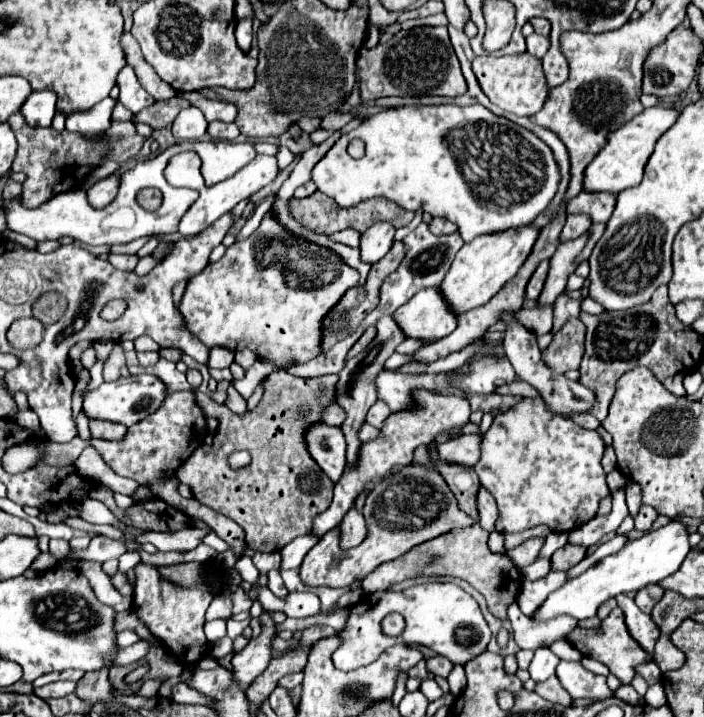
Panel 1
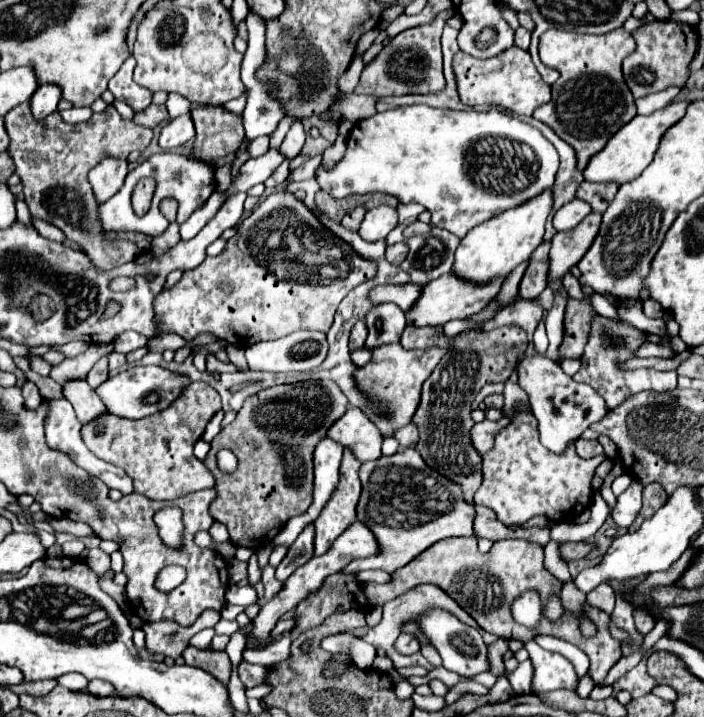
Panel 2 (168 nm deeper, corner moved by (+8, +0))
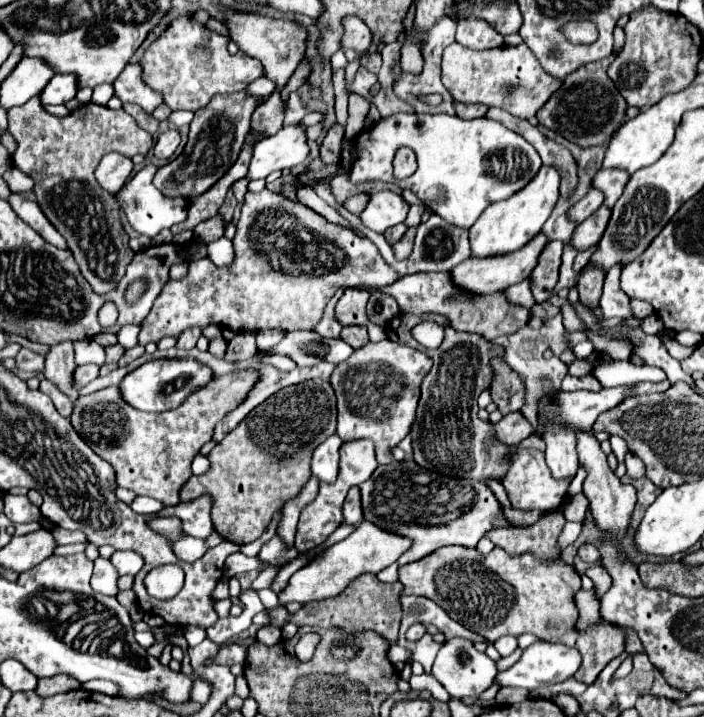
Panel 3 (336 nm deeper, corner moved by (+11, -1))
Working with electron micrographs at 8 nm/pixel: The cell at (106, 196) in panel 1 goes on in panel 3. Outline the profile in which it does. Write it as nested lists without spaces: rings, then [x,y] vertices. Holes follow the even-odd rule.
[[[108,153],[96,167],[94,175],[102,189],[116,195],[120,191],[120,187],[128,181],[130,171],[132,171],[132,161],[128,157],[118,155],[118,153]]]

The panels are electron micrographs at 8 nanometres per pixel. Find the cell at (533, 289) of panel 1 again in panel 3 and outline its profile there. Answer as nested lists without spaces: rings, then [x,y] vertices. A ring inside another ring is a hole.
[[[548,241],[538,257],[538,265],[530,273],[530,281],[532,281],[530,289],[532,289],[536,303],[546,301],[558,281],[558,267],[560,267],[562,249],[564,249],[562,241]]]

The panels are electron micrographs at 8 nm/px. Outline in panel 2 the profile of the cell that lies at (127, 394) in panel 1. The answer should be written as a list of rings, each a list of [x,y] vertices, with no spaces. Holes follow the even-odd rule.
[[[135,366],[135,368],[127,368],[125,372],[119,372],[117,376],[109,378],[95,392],[101,396],[101,400],[109,412],[113,412],[115,416],[137,420],[137,418],[145,418],[145,416],[165,410],[171,402],[175,402],[179,398],[179,394],[189,384],[191,384],[189,376],[169,372],[161,366]]]

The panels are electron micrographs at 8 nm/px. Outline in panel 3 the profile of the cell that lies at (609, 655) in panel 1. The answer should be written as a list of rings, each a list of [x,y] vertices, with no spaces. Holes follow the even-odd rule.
[[[448,545],[440,547],[428,557],[408,563],[398,569],[400,583],[402,583],[402,595],[422,595],[428,597],[436,603],[442,605],[444,611],[448,611],[454,621],[460,621],[464,627],[470,631],[482,635],[488,641],[496,641],[504,635],[520,637],[522,633],[534,633],[542,641],[550,643],[562,643],[568,647],[576,647],[582,655],[582,667],[576,671],[576,681],[592,685],[600,671],[624,651],[624,635],[618,627],[602,623],[598,627],[588,627],[586,631],[576,631],[576,619],[578,619],[578,609],[574,605],[574,593],[580,589],[580,575],[576,573],[574,567],[558,559],[556,563],[546,563],[532,553],[524,553],[518,557],[512,557],[506,553],[502,547],[494,547],[488,555],[482,555],[476,549],[470,547],[460,547],[460,545]]]

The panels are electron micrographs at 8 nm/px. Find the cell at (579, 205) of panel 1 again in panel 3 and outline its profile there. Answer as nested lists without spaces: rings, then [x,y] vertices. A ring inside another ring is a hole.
[[[602,169],[594,175],[592,187],[604,193],[604,205],[608,209],[612,209],[612,205],[618,201],[628,179],[630,179],[630,175],[624,173],[622,169]]]

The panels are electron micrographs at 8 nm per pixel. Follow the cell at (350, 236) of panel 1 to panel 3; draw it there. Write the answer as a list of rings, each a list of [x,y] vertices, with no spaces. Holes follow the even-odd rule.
[[[356,195],[356,197],[350,197],[350,199],[344,203],[344,207],[346,207],[350,213],[360,215],[360,213],[364,211],[364,207],[366,207],[368,199],[370,199],[368,195]]]

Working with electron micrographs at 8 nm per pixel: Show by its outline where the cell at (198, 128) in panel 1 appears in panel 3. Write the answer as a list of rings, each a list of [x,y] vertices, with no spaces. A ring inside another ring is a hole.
[[[170,129],[166,133],[160,133],[160,137],[158,137],[156,145],[154,145],[154,155],[168,159],[176,151],[178,145],[180,145],[180,133],[178,133],[178,129]]]

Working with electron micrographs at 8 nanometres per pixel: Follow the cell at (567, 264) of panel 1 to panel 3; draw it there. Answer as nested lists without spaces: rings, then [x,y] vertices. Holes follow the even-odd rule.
[[[602,205],[596,213],[592,213],[588,219],[584,219],[580,225],[576,225],[572,239],[570,239],[570,245],[576,251],[586,251],[592,245],[596,245],[606,229],[608,217],[610,217],[610,209]]]

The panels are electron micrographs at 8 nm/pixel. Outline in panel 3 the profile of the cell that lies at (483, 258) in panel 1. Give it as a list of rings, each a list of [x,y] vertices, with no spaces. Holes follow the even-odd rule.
[[[542,167],[540,173],[522,189],[522,193],[514,193],[512,197],[492,203],[486,207],[486,211],[478,217],[478,221],[468,229],[470,233],[470,255],[478,259],[496,257],[496,255],[508,255],[518,249],[522,249],[528,241],[532,241],[546,219],[550,217],[556,199],[558,199],[558,187],[560,187],[560,175],[554,167]]]

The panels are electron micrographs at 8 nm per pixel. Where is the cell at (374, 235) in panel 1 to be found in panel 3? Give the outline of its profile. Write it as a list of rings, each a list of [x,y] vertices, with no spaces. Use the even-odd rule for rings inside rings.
[[[382,191],[370,197],[360,219],[368,229],[384,233],[388,227],[402,223],[408,215],[408,209],[410,209],[408,203],[400,195],[392,191]]]

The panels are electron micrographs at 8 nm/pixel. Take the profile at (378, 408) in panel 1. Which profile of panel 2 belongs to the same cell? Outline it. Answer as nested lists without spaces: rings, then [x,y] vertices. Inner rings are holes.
[[[359,408],[347,410],[345,416],[329,428],[327,436],[339,442],[343,448],[351,450],[359,462],[381,458],[383,436],[379,436],[377,426],[369,422],[369,418],[359,412]]]

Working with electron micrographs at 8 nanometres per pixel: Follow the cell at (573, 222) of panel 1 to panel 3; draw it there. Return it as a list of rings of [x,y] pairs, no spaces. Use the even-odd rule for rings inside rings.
[[[590,189],[586,197],[582,197],[578,203],[574,203],[570,209],[568,209],[568,219],[572,223],[582,223],[586,217],[590,217],[604,201],[604,195],[596,189]]]

